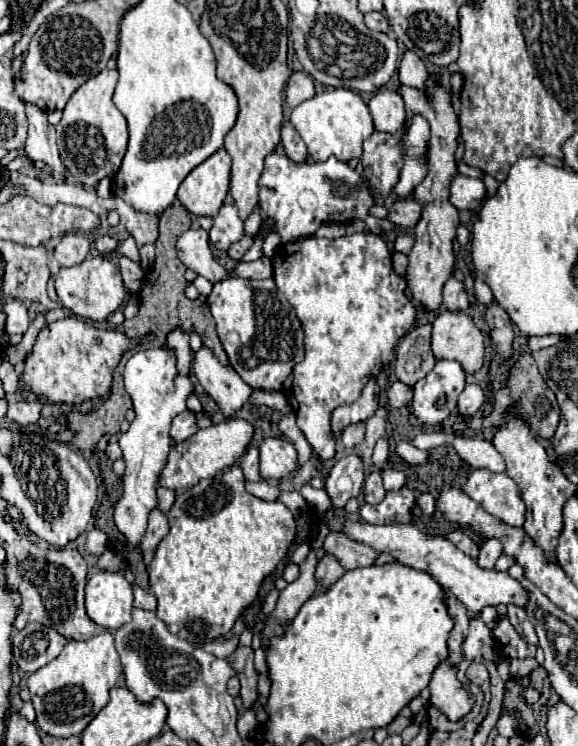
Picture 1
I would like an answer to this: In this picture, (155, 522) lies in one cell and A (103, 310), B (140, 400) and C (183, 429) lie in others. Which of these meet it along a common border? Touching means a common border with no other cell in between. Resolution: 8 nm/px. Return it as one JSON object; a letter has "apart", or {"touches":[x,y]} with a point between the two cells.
{"A":"apart","B":{"touches":[146,526]},"C":"apart"}

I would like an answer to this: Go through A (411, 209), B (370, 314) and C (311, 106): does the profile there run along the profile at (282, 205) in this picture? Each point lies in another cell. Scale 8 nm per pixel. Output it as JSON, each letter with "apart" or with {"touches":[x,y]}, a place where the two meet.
{"A":{"touches":[392,223]},"B":{"touches":[297,238]},"C":{"touches":[327,159]}}

